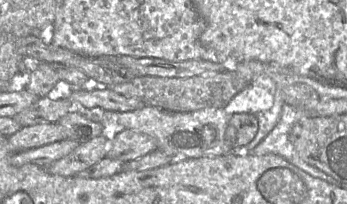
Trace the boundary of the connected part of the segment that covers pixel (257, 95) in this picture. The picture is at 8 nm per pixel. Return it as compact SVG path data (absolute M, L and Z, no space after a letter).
M248 84L239 91L224 107L225 112L232 116L233 114L249 113L257 114L269 110L274 103L274 97L263 86L253 86Z

